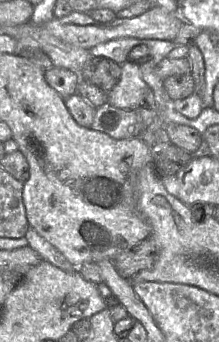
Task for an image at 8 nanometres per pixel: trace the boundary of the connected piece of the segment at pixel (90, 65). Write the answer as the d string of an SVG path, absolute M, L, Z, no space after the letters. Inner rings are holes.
M91 57L79 73L80 79L108 93L119 81L121 64L105 57Z

